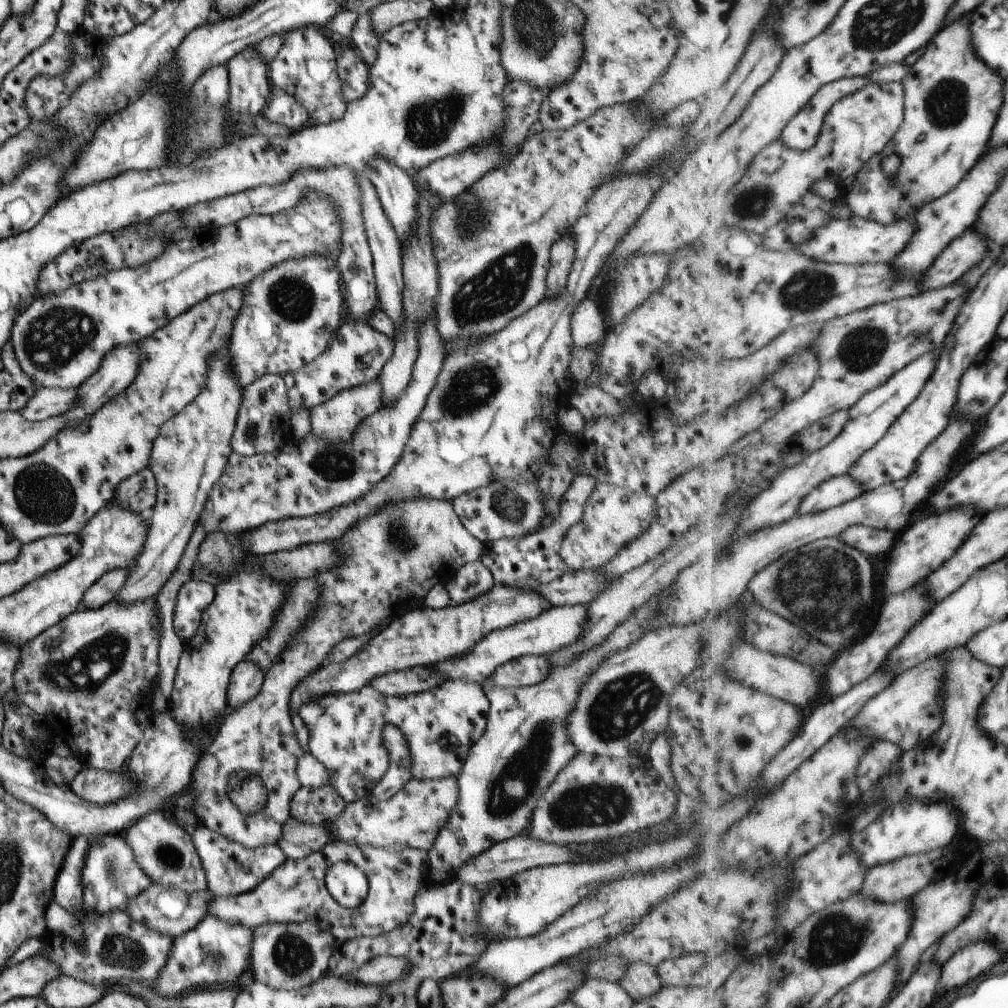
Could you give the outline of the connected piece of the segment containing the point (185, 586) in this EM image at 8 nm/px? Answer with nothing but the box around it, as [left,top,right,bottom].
[172,581,213,642]

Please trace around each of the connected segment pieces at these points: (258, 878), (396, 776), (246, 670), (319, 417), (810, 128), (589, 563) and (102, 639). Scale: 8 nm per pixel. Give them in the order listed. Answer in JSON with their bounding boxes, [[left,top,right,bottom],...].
[[190,826,287,898],[371,725,412,801],[227,660,263,708],[310,379,380,443],[781,76,870,150],[558,483,655,570],[12,597,159,772]]

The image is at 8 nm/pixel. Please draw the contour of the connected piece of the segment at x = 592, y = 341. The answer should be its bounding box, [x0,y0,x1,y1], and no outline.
[569,297,608,350]

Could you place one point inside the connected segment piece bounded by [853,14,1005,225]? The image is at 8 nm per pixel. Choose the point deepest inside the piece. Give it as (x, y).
(953, 98)

